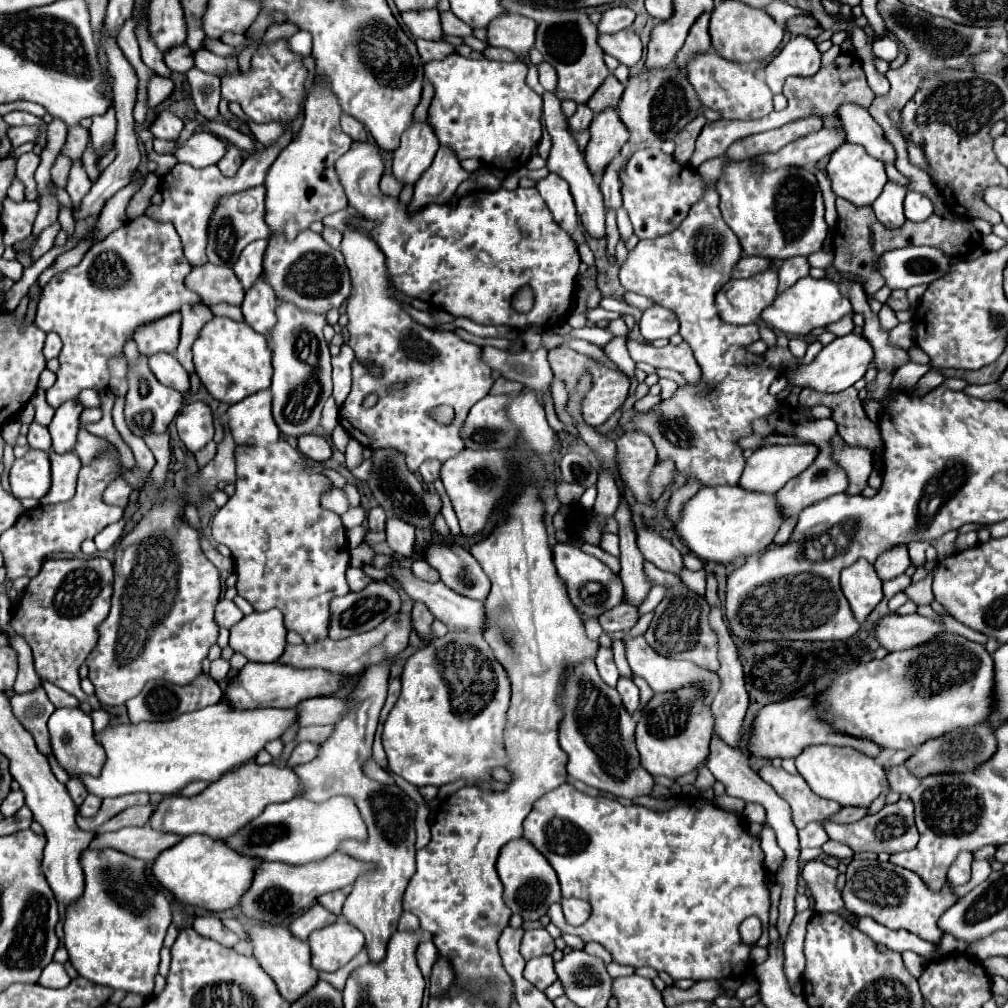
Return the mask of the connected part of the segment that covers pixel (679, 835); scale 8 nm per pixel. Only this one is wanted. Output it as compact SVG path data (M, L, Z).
M562 784L556 790L544 794L544 798L540 798L532 812L526 816L524 820L524 838L528 838L544 856L546 860L552 864L552 868L558 874L560 886L562 886L562 898L580 898L586 900L592 906L592 914L590 918L582 924L582 926L570 926L562 914L562 906L560 904L552 904L548 908L548 916L552 920L552 924L556 924L562 932L566 934L576 934L580 936L584 942L598 942L602 944L610 954L612 960L624 966L650 966L656 968L658 972L668 972L674 980L680 978L692 978L692 980L720 980L720 978L742 978L748 970L750 970L750 946L744 944L740 940L738 934L738 926L742 920L746 920L748 916L758 916L762 922L762 940L756 942L756 946L768 946L768 910L770 910L770 892L766 886L766 870L764 870L764 852L760 848L760 838L752 836L750 830L744 826L740 818L736 816L736 812L732 810L724 810L714 806L712 802L704 800L704 798L692 798L692 796L674 796L674 806L666 812L656 812L650 810L646 806L622 806L616 800L610 798L592 798L588 794L578 792L572 784Z

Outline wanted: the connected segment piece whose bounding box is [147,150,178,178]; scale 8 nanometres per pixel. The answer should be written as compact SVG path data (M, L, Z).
M154 150L148 152L147 157L149 160L157 163L155 174L162 178L170 169L177 164L177 159L170 154L159 155Z

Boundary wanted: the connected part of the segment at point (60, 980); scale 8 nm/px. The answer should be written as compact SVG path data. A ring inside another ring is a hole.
M50 962L38 978L38 984L46 986L46 988L64 988L64 986L68 986L68 982L70 982L70 976L66 974L64 966L58 962Z

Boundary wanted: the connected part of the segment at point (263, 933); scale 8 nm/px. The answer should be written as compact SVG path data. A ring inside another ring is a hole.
M250 924L250 942L254 946L254 958L260 962L264 972L276 982L278 992L294 1004L300 1000L308 990L312 990L318 982L318 972L310 966L310 950L306 942L292 938L290 930L284 926L264 926L264 924Z

